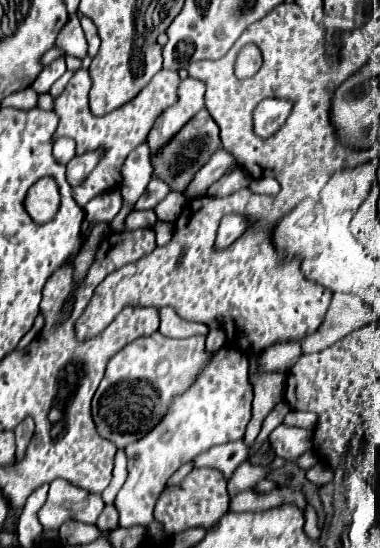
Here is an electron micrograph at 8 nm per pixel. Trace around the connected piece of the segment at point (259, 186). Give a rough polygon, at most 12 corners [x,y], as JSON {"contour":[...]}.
{"contour":[[274,178],[252,180],[256,194],[276,196],[280,186]]}

